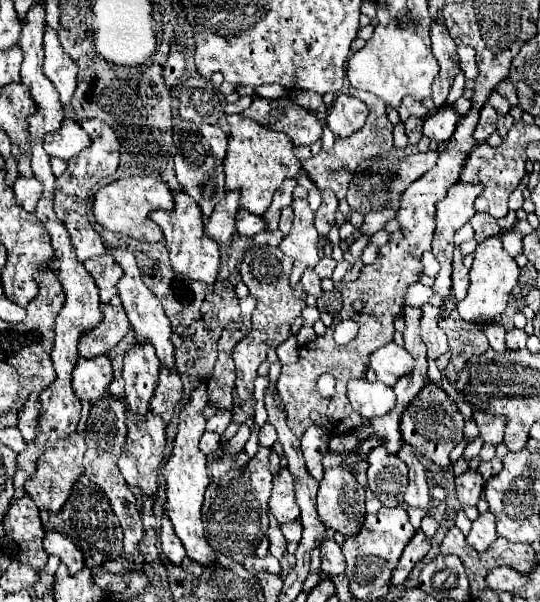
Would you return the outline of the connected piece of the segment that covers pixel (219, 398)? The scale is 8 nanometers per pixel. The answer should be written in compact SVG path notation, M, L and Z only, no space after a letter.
M247 296L241 300L241 318L231 330L223 330L223 336L219 338L219 356L215 362L213 376L207 382L209 388L209 402L215 404L217 408L231 408L233 404L233 390L235 390L235 362L231 358L233 346L245 338L251 330L251 310L255 308L253 296Z

